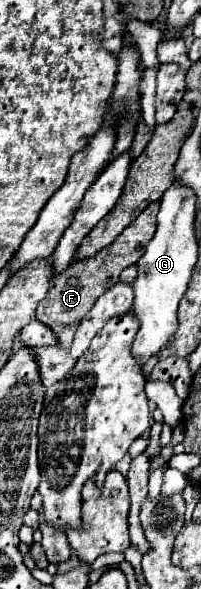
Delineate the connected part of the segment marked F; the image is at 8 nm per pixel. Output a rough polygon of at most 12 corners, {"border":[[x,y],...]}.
{"border":[[160,202],[110,246],[52,278],[36,320],[64,350],[82,318],[138,262]]}

